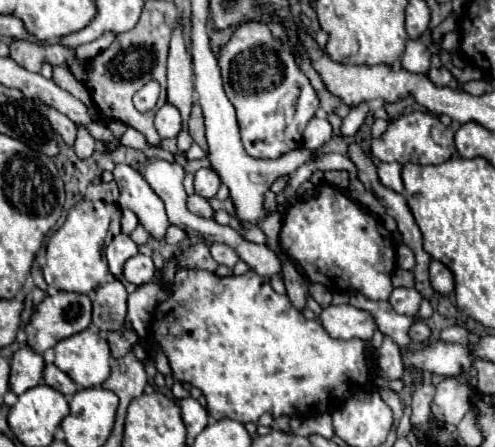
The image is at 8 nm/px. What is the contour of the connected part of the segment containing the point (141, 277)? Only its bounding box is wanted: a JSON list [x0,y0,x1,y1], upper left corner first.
[124,254,160,286]

